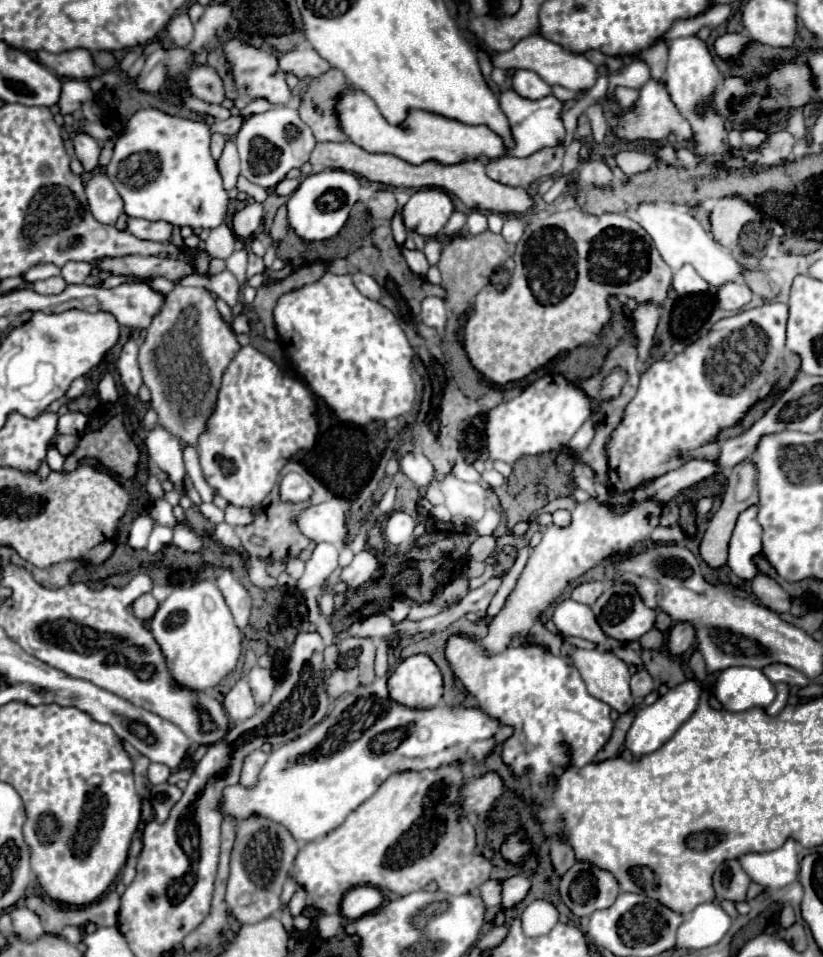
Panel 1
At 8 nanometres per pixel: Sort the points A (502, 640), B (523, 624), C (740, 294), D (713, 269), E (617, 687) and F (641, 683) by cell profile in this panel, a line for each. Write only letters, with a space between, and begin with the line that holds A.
A B
C
D
E
F

